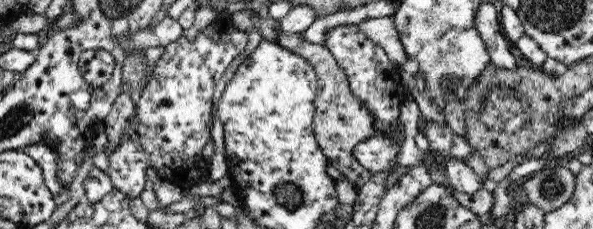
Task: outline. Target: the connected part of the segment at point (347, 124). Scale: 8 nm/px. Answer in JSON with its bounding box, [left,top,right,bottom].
[276,34,406,187]

